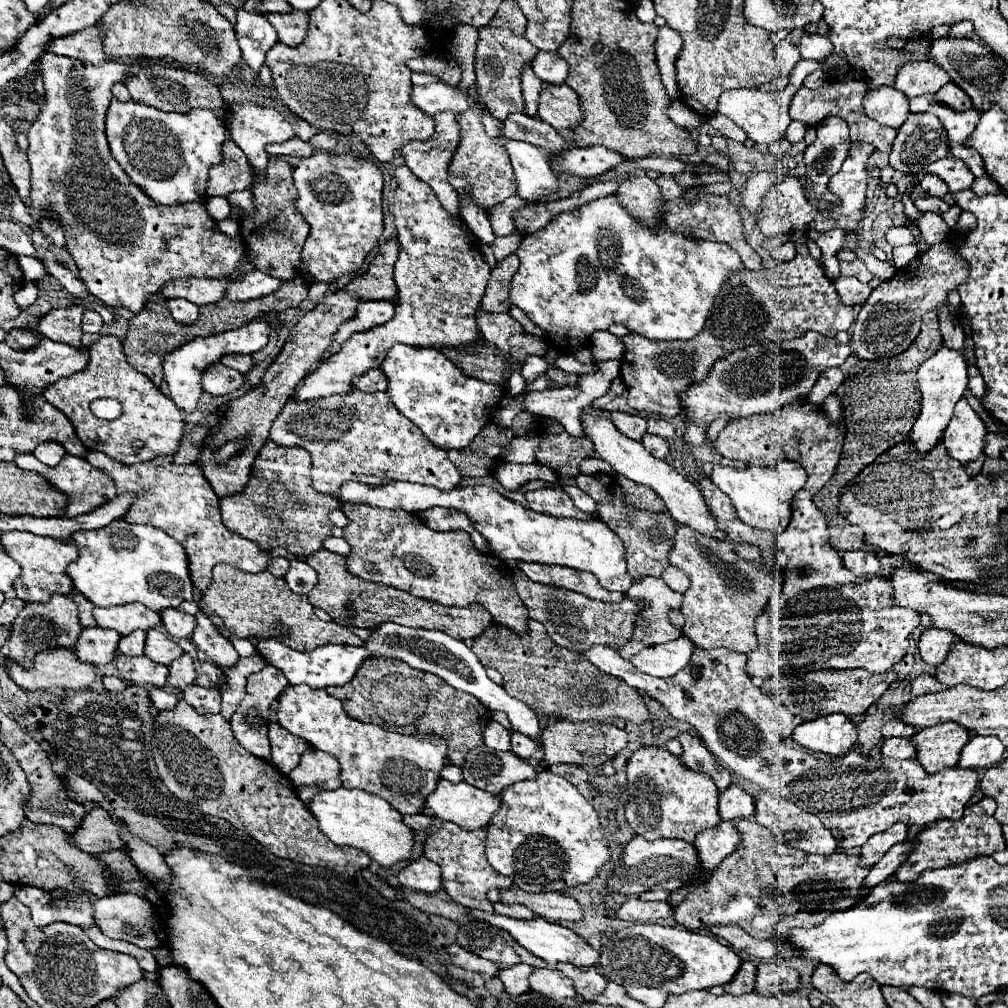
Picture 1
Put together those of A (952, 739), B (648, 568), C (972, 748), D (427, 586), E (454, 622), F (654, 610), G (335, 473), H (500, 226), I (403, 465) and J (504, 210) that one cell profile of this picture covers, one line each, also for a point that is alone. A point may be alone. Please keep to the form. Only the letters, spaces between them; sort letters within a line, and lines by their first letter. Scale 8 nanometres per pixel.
A
B
C
D
E
F
G I
H J

